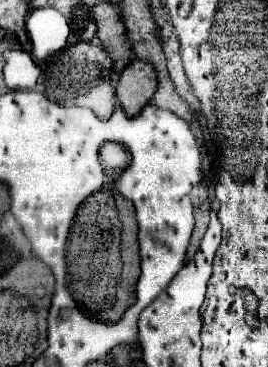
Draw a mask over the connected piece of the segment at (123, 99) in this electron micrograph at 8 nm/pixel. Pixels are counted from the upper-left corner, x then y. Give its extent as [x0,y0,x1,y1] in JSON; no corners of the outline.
[116,59,156,117]

